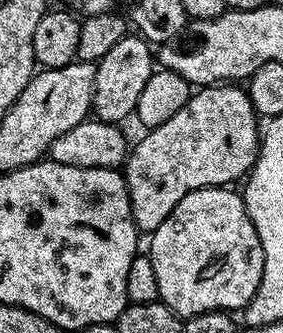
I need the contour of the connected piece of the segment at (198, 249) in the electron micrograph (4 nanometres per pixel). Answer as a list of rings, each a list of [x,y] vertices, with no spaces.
[[[228,186],[200,187],[179,205],[151,233],[153,239],[147,248],[151,265],[155,265],[155,281],[159,281],[159,299],[172,309],[178,317],[190,315],[206,315],[208,311],[237,313],[253,300],[259,289],[259,281],[263,277],[263,245],[259,241],[259,233],[251,221],[245,208],[244,198],[237,195]]]

